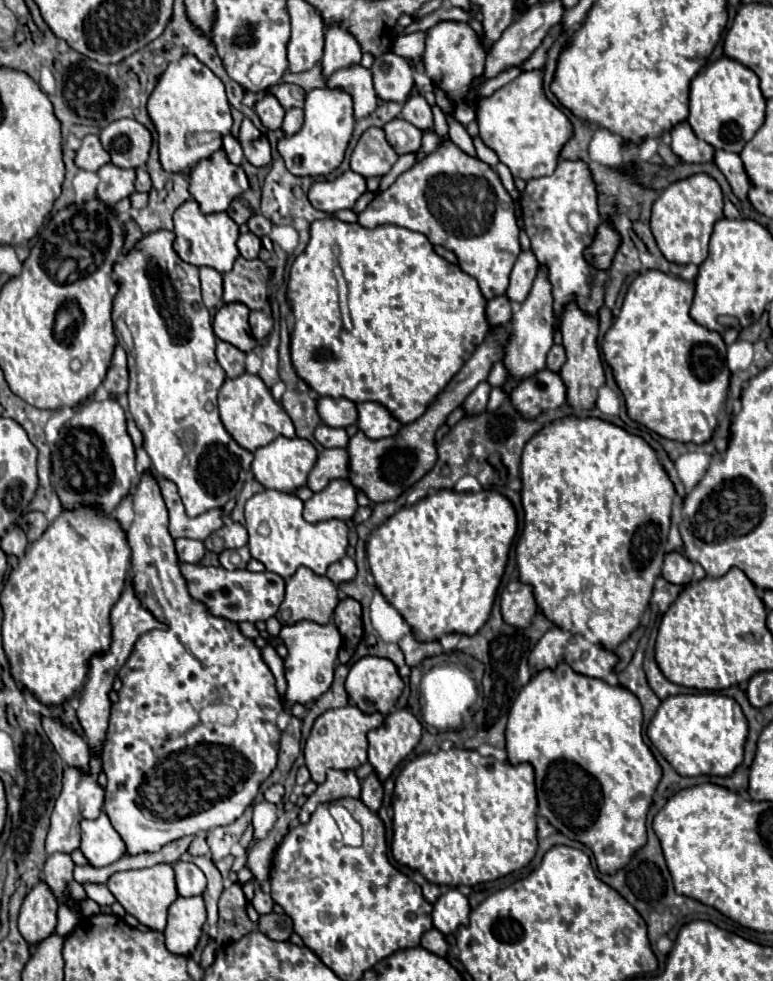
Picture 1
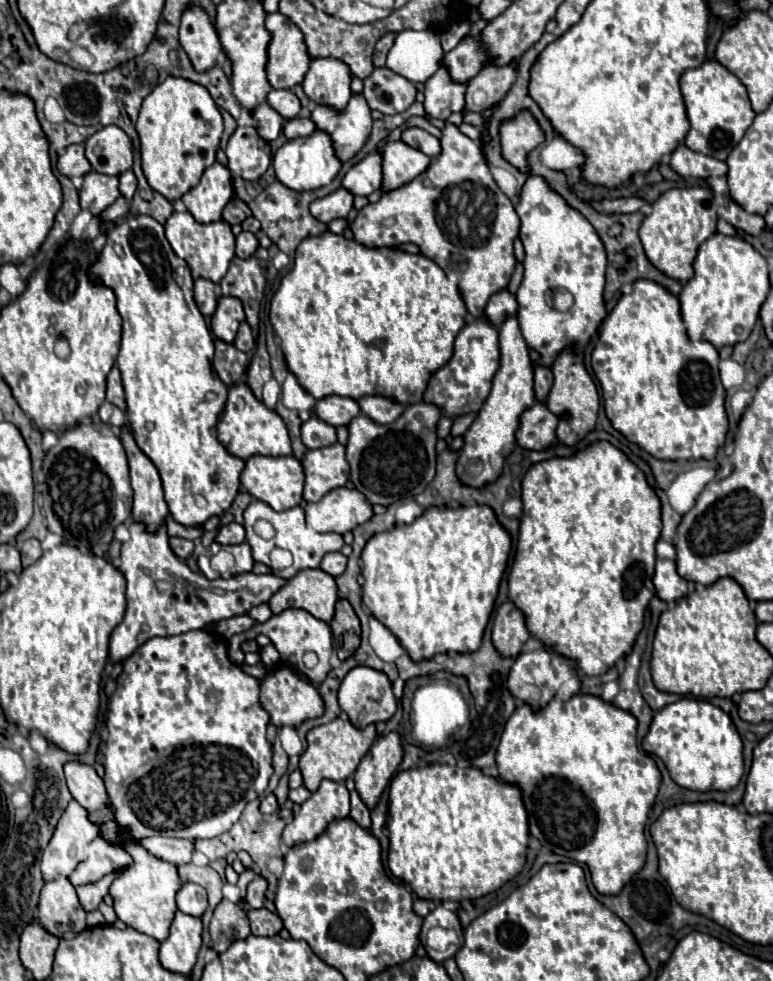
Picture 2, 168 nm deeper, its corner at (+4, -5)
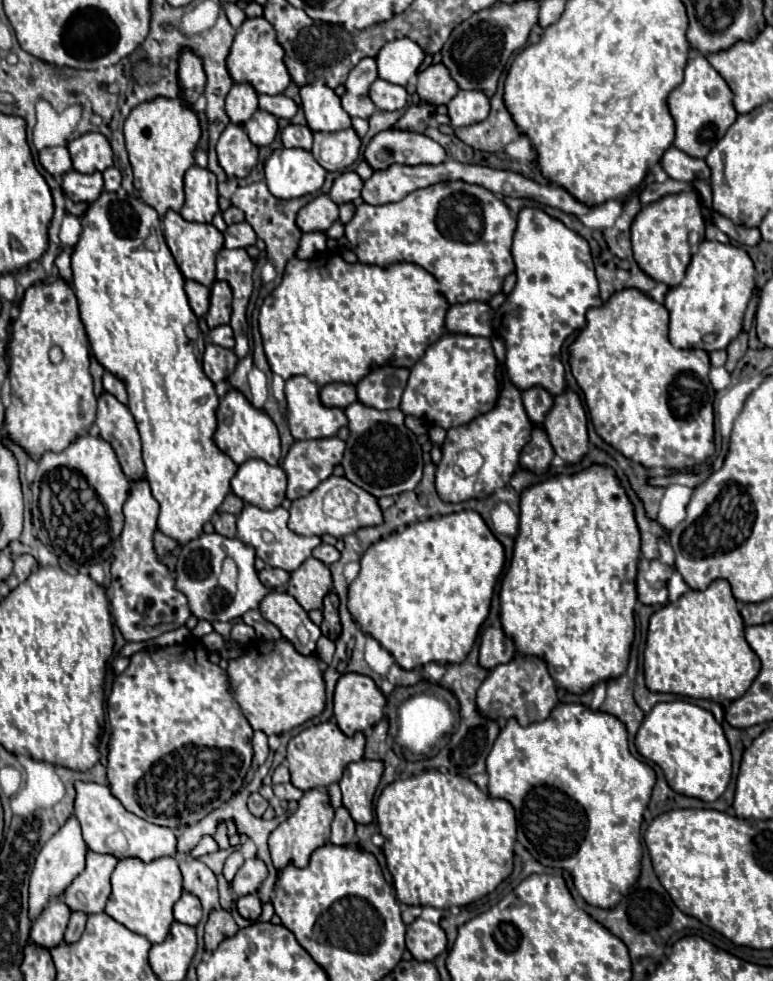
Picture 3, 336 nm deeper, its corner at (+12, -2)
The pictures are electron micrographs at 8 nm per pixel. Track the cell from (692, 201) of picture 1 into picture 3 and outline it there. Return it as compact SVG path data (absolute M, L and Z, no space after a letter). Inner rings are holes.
M696 193L666 195L660 201L642 207L632 223L632 251L638 267L648 277L666 283L668 287L680 285L692 255L688 235L696 231L700 237L704 237L704 227L706 225L700 211L700 199Z

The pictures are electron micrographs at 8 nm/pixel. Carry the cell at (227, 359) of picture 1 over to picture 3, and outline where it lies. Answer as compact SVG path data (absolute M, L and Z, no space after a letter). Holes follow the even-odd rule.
M212 343L206 345L204 373L208 375L208 379L212 383L228 379L234 373L236 363L238 363L238 357L230 349L224 349L224 347L218 347L218 345L212 345Z

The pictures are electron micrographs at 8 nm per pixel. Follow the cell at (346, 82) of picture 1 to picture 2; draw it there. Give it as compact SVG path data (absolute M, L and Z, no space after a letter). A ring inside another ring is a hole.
M352 94L342 110L318 104L312 112L312 120L320 130L326 130L332 136L336 156L342 162L350 160L364 146L372 128L370 108L366 100L362 100L362 94Z

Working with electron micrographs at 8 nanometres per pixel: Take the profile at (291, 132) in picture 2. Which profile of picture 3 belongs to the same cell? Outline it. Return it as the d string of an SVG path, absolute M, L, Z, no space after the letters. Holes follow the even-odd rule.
M288 125L282 131L282 143L286 149L296 147L296 149L306 149L310 151L312 145L312 131L308 127L300 127L300 125Z

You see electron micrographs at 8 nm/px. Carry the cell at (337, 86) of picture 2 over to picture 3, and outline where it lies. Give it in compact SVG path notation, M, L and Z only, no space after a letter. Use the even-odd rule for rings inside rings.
M312 83L304 85L300 89L302 97L302 109L306 115L306 123L316 131L334 133L350 127L350 117L340 105L340 97L324 83Z

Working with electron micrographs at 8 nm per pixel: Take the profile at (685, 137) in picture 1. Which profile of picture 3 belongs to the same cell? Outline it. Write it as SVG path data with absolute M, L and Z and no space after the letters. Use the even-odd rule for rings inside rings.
M670 147L662 157L662 169L668 173L668 177L678 181L708 181L710 169L704 159L694 159L686 153L682 153L676 147Z

